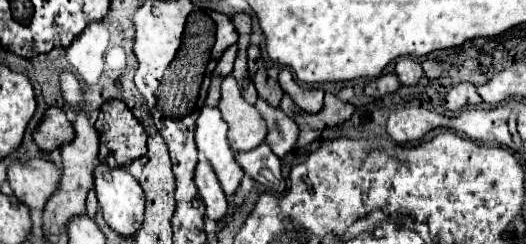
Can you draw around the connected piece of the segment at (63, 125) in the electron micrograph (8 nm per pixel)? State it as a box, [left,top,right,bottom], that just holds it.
[34,107,74,153]

